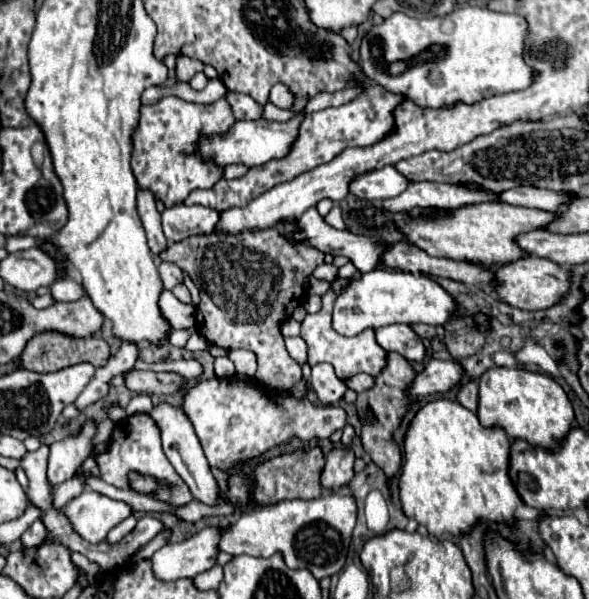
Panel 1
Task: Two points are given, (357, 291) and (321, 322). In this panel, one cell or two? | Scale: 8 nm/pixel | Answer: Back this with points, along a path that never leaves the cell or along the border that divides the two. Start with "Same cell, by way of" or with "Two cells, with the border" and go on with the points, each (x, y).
Two cells, with the border (336, 296), (332, 324), (333, 329), (338, 331), (338, 334), (353, 336), (370, 328), (375, 330)

